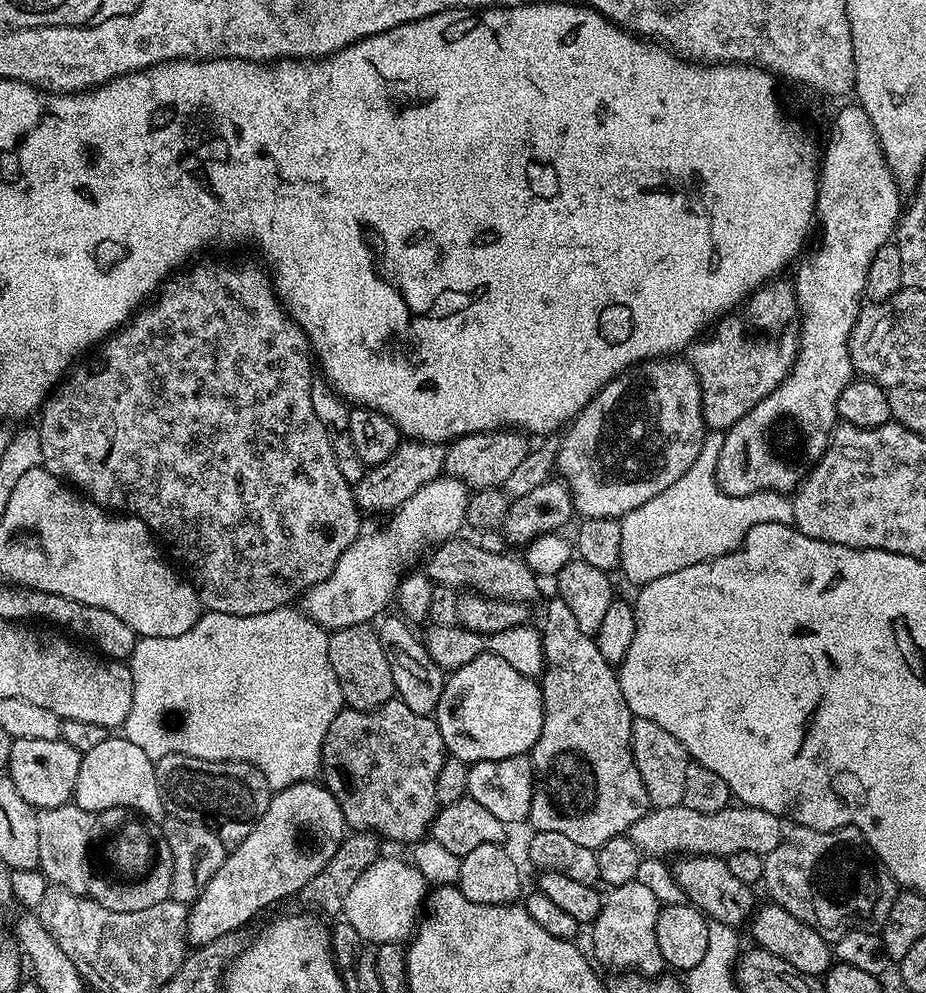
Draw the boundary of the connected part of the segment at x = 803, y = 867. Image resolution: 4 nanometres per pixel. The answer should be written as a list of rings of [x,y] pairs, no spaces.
[[[841,826],[835,830],[822,828],[793,827],[780,844],[764,857],[764,879],[762,888],[769,892],[771,903],[782,906],[794,914],[806,926],[810,926],[822,938],[835,942],[852,928],[867,928],[883,925],[890,906],[896,901],[898,885],[892,879],[884,863],[872,853],[857,828]]]

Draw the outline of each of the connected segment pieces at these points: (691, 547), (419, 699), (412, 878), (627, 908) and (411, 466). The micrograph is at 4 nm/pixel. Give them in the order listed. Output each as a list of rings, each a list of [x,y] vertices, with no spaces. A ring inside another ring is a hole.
[[[712,430],[704,437],[704,445],[694,458],[694,466],[678,478],[662,494],[654,494],[650,502],[642,502],[638,510],[630,510],[620,520],[622,526],[622,558],[619,571],[635,586],[654,582],[674,570],[686,570],[698,562],[718,558],[744,543],[746,534],[762,522],[792,524],[792,502],[782,492],[755,492],[731,496],[718,486],[716,463],[722,436]]]
[[[385,615],[376,626],[382,650],[390,662],[391,677],[394,680],[395,695],[414,714],[433,715],[441,700],[445,675],[443,669],[434,663],[423,641],[412,632],[413,627],[401,615]]]
[[[380,856],[359,876],[358,881],[354,882],[353,889],[346,896],[342,916],[345,923],[352,925],[354,930],[362,935],[362,938],[368,943],[378,946],[403,943],[415,931],[427,896],[427,880],[412,863],[401,858],[394,859]]]
[[[640,878],[634,879],[629,884],[623,884],[611,889],[607,893],[609,896],[605,895],[603,897],[598,918],[590,925],[593,952],[591,952],[591,955],[597,961],[600,959],[608,968],[620,968],[616,970],[623,970],[628,974],[653,977],[661,975],[666,968],[664,959],[662,958],[662,950],[658,950],[658,934],[656,933],[662,900],[656,897],[656,892],[650,885],[643,884],[642,881],[643,879]]]
[[[420,440],[401,441],[396,452],[380,464],[369,467],[364,476],[353,485],[355,502],[361,513],[390,514],[417,493],[426,484],[443,473],[445,454],[443,445],[422,443]]]

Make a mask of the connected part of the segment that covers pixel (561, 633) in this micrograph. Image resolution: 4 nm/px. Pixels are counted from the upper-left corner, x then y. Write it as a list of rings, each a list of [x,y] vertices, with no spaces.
[[[553,598],[544,608],[544,624],[539,625],[544,646],[544,671],[539,681],[544,699],[542,734],[531,750],[532,771],[536,785],[532,788],[532,805],[528,820],[537,832],[554,830],[587,848],[598,849],[610,838],[623,836],[638,818],[650,811],[642,774],[634,766],[632,753],[632,721],[626,698],[622,698],[617,669],[602,658],[595,639],[588,636],[574,619],[566,602]]]

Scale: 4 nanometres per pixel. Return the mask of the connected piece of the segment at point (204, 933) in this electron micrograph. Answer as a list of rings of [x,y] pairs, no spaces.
[[[304,780],[300,784],[295,784],[289,788],[279,789],[273,795],[272,800],[268,803],[266,814],[262,814],[262,818],[254,826],[254,830],[250,830],[250,834],[246,834],[246,838],[241,844],[236,845],[225,855],[222,866],[218,870],[218,874],[214,874],[214,878],[210,878],[210,882],[206,886],[206,890],[202,892],[200,897],[196,899],[195,904],[191,905],[188,910],[188,943],[192,946],[201,944],[209,944],[218,938],[222,938],[228,932],[235,932],[243,929],[243,924],[248,924],[263,908],[268,908],[271,904],[276,904],[279,900],[284,900],[287,896],[295,897],[303,888],[322,871],[330,862],[330,858],[334,858],[334,854],[339,850],[340,844],[346,835],[346,825],[344,815],[342,814],[342,806],[338,806],[338,802],[334,798],[334,794],[330,794],[330,790],[324,787],[323,783]]]

